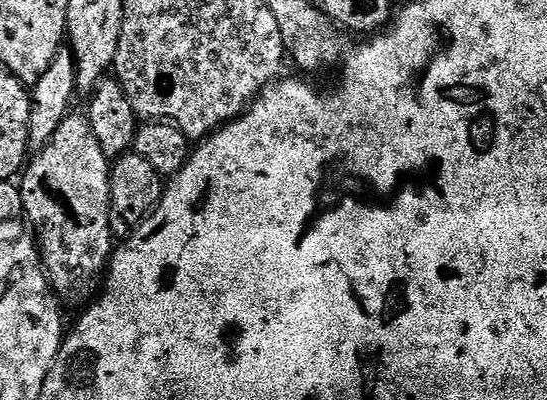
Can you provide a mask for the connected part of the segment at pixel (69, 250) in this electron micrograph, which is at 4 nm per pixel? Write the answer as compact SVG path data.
M70 112L63 123L59 123L59 131L55 131L47 147L36 150L35 156L20 174L19 188L23 210L29 213L37 228L35 240L41 251L41 263L49 275L49 284L66 306L85 307L102 288L103 278L109 268L109 258L115 248L115 234L109 218L111 161L103 155L103 147L99 147L99 139L95 139L95 131L89 126L88 116L84 112L77 112Z

